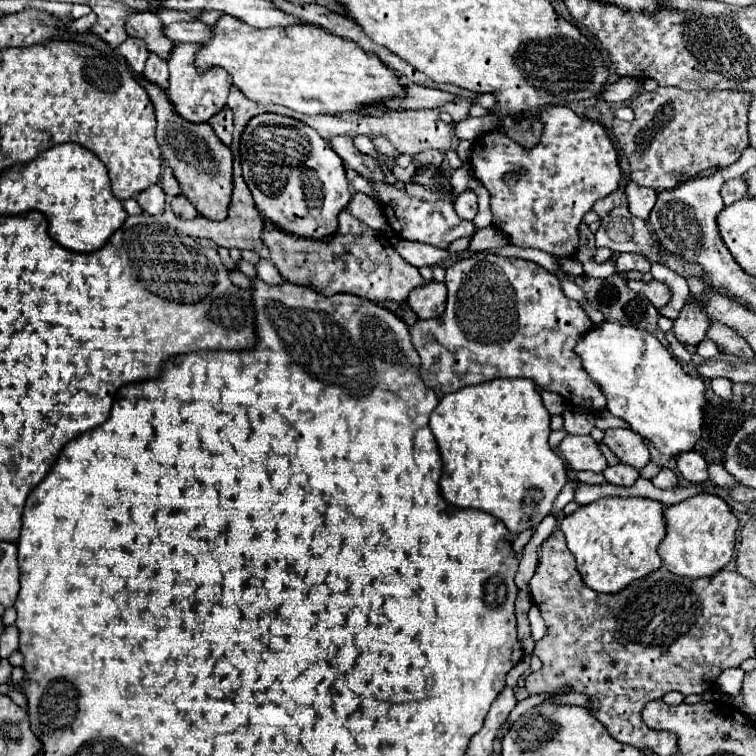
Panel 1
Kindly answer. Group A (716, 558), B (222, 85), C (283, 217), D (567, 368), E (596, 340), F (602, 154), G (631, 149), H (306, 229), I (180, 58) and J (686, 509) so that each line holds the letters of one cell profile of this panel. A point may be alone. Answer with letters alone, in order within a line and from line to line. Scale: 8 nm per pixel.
A J
B I
C H
D
E
F
G

